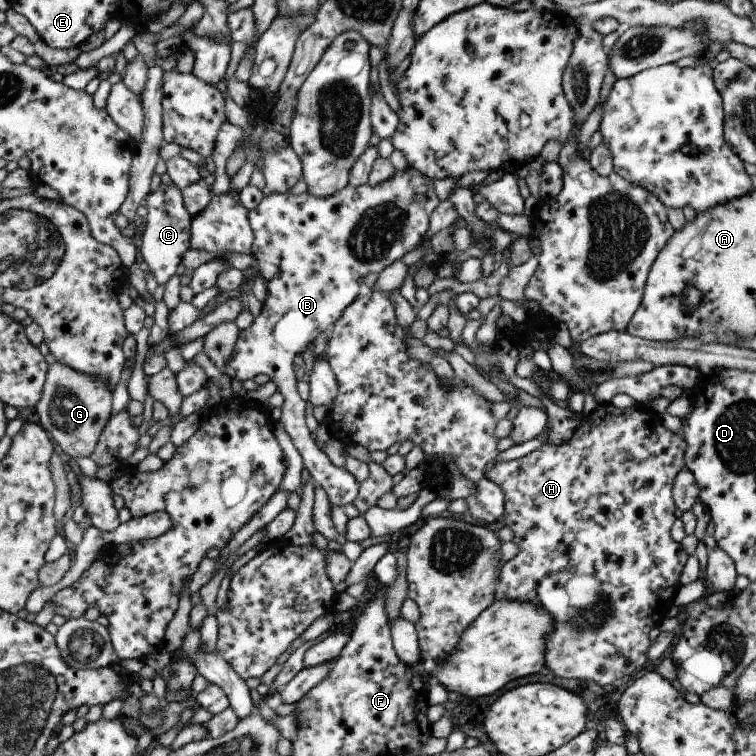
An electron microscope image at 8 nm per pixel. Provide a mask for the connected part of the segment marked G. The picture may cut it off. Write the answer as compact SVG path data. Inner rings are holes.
M57 361L50 366L43 397L36 408L36 412L39 417L39 424L51 434L55 443L59 444L59 447L71 457L72 461L93 455L99 445L102 433L112 418L111 398L113 398L113 394L108 388L106 380L76 372L73 368Z

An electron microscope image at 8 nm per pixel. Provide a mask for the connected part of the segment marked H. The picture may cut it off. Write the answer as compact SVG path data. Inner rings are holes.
M599 403L587 416L583 416L582 424L575 430L575 436L561 445L546 443L540 450L513 461L491 462L486 469L487 479L496 483L506 494L505 526L513 531L513 542L519 548L518 554L505 562L495 590L496 601L520 601L543 607L550 613L554 621L554 629L547 636L547 666L561 678L591 680L599 687L613 684L623 676L631 676L637 668L645 664L647 632L660 624L666 616L669 606L674 603L679 588L679 576L688 560L680 544L670 538L675 506L672 500L672 483L679 470L684 468L682 432L675 434L661 425L661 414L653 411L645 403L634 403L629 408L617 409L610 403Z

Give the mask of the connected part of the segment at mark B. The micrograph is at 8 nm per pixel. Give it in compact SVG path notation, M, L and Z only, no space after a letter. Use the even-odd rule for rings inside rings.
M410 165L408 169L407 173L397 171L392 180L377 187L369 184L361 187L349 185L347 189L327 199L316 198L309 192L301 195L293 195L290 192L266 195L261 204L250 212L250 222L256 235L252 256L261 266L260 274L265 279L268 294L254 324L241 332L234 356L223 374L241 382L258 375L268 375L276 381L285 398L282 426L301 452L304 466L313 480L327 492L332 505L338 507L352 504L359 496L360 483L355 479L352 470L339 469L317 445L305 420L305 400L298 390L300 373L293 362L295 356L308 350L309 344L313 344L321 336L321 332L329 333L342 319L346 309L359 296L359 288L367 274L384 272L423 244L430 230L433 212L442 201L436 194L433 179L420 174Z

